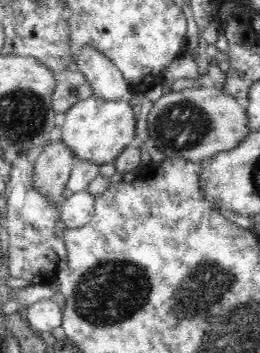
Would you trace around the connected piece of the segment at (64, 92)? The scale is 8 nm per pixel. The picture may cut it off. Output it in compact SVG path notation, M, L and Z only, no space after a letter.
M80 70L65 71L57 76L58 88L52 95L52 107L56 113L66 114L72 105L94 96L92 85Z

